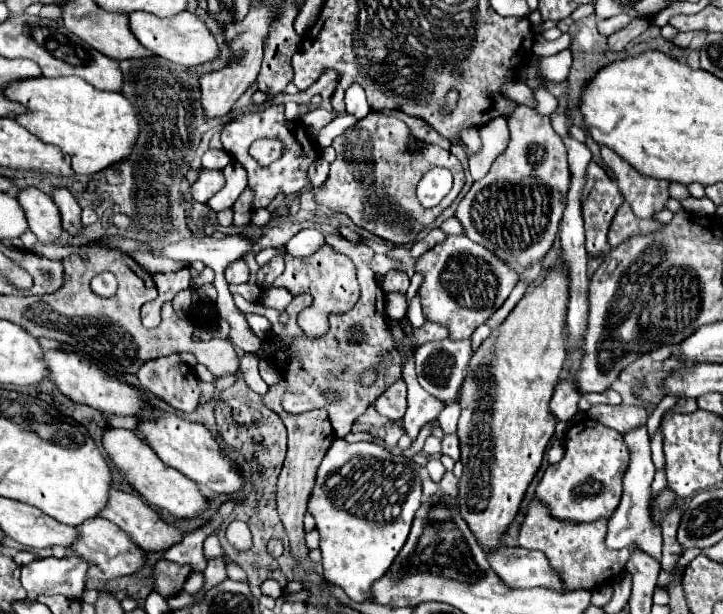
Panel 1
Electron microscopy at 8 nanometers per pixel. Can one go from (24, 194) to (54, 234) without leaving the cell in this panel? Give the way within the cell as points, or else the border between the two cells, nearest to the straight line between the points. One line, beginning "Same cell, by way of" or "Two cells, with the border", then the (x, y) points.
Same cell, by way of (46, 225)

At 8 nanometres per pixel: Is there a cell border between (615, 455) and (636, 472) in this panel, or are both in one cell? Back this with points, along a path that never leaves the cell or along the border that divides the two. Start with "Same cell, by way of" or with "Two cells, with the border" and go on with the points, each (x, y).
Two cells, with the border (617, 507), (619, 506), (619, 501), (622, 497), (623, 475), (627, 470), (628, 460), (630, 459), (629, 450), (628, 447), (625, 445), (622, 434)

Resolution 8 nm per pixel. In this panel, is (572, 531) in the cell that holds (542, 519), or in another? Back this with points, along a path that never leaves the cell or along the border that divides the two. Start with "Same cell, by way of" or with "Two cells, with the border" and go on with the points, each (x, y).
Same cell, by way of (554, 539)

